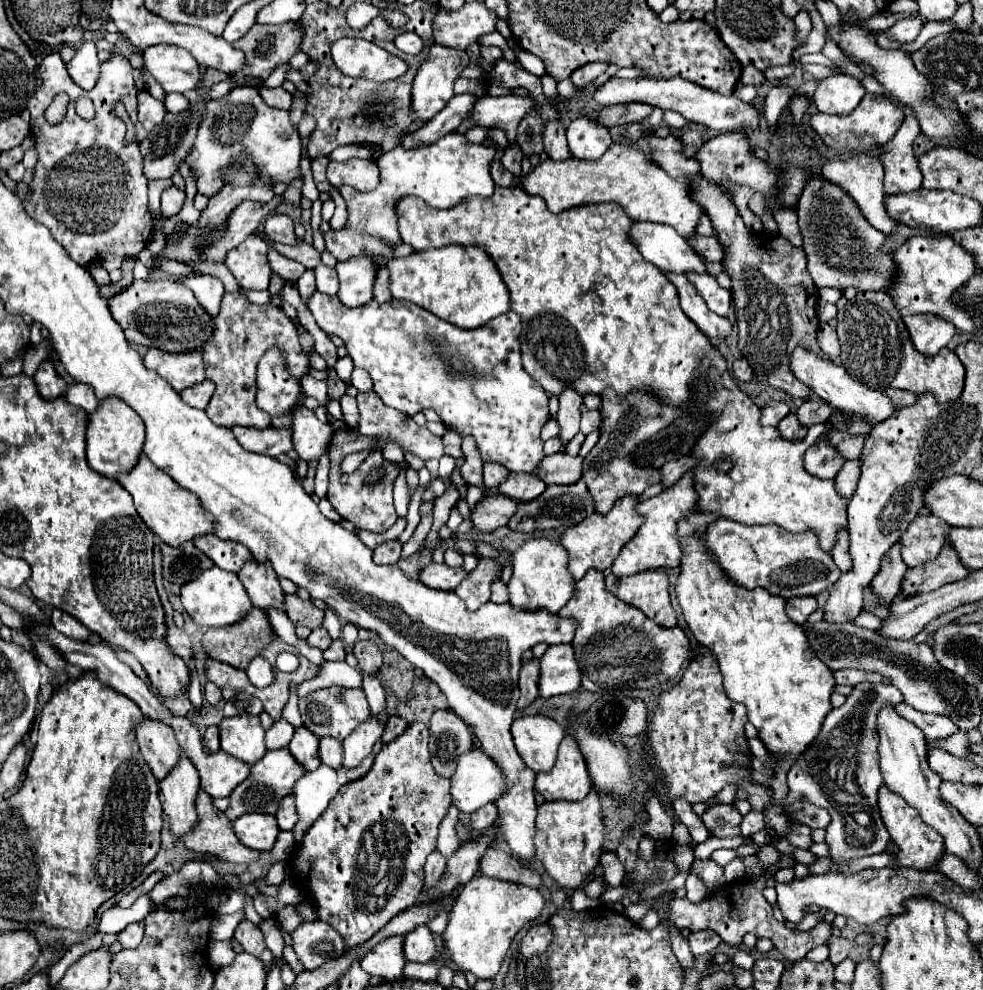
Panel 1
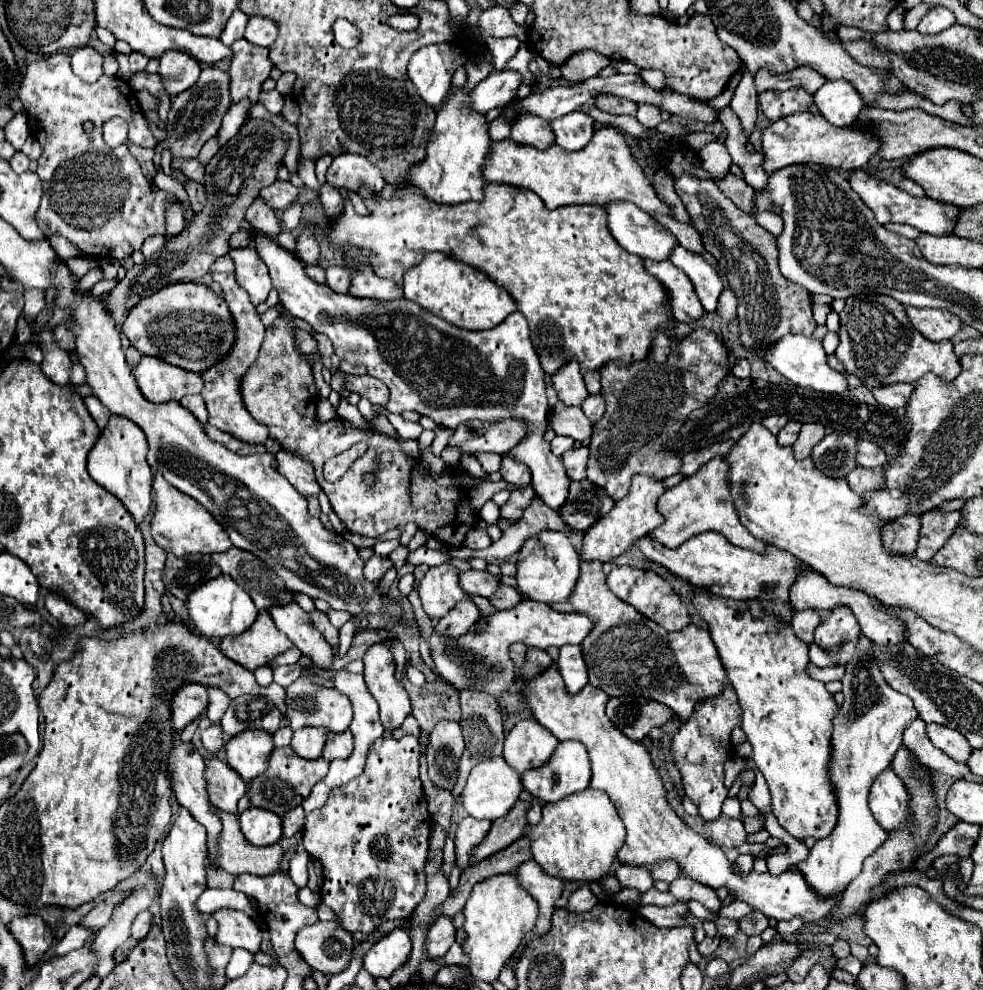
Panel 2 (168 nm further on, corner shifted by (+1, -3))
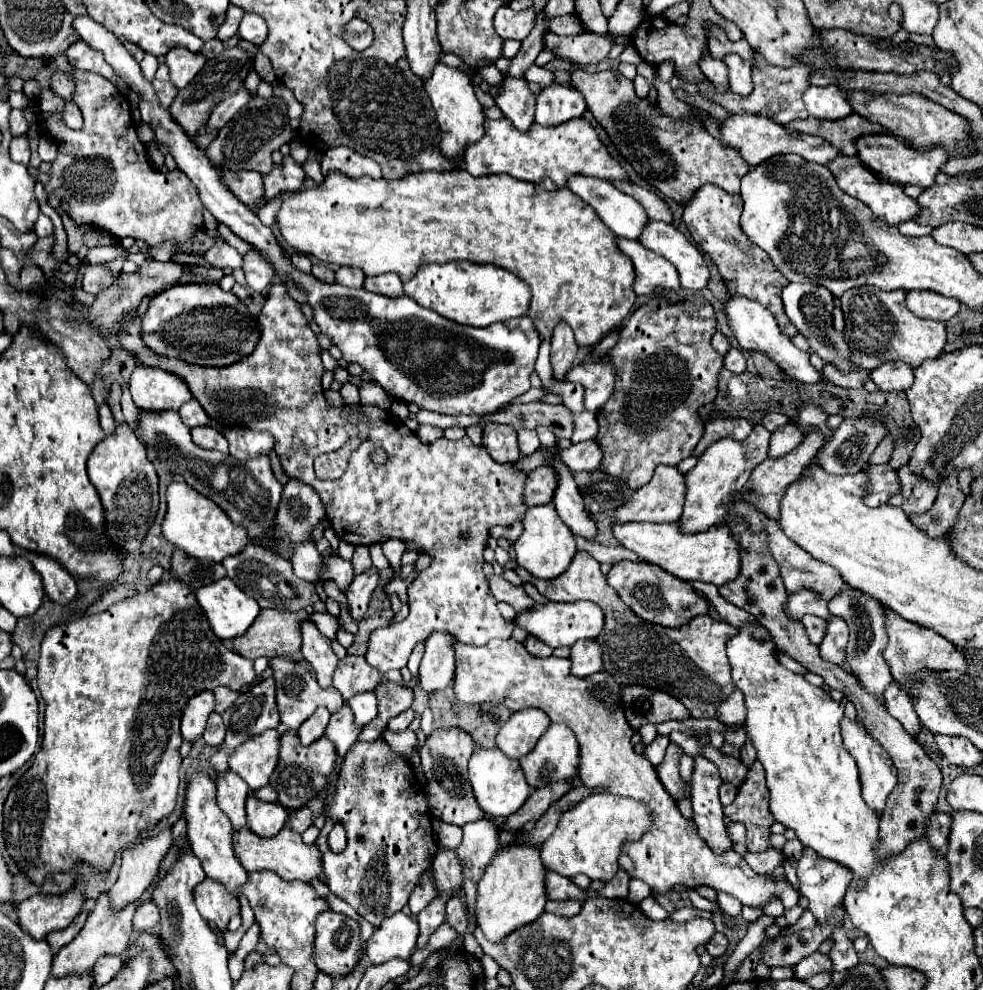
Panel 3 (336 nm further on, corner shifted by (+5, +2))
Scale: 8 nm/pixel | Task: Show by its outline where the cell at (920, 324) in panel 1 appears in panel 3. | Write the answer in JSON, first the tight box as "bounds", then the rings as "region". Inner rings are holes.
{"bounds":[907,292,959,322],"region":[[[909,292],[907,294],[907,308],[921,318],[931,318],[939,322],[947,322],[959,310],[959,300],[949,296],[941,296],[935,292]]]}

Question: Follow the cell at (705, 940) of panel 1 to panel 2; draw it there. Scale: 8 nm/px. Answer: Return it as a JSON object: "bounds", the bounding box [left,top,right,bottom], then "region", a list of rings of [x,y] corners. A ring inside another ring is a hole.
{"bounds":[697,937,719,959],"region":[[[705,937],[699,945],[697,945],[697,951],[705,957],[705,959],[709,959],[709,957],[713,957],[713,953],[715,953],[715,949],[719,947],[719,937]]]}

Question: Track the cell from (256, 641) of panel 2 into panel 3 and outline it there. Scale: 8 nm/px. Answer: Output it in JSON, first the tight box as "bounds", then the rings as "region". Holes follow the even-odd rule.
{"bounds":[233,610,309,660],"region":[[[261,610],[253,628],[249,628],[245,636],[233,640],[235,652],[249,660],[259,656],[295,656],[301,650],[301,620],[309,620],[307,610]]]}

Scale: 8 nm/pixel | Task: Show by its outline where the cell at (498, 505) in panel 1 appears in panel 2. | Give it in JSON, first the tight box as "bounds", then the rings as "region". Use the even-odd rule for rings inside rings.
{"bounds":[499,489,535,521],"region":[[[515,489],[511,491],[511,497],[505,505],[499,507],[499,513],[501,513],[501,519],[507,519],[507,521],[517,521],[525,507],[531,503],[531,499],[535,497],[535,491],[533,489]]]}

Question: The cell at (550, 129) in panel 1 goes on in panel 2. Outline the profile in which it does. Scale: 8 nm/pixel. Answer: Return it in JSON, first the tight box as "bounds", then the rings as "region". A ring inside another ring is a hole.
{"bounds":[511,115,555,149],"region":[[[521,115],[511,127],[511,139],[521,145],[533,145],[537,149],[549,149],[549,145],[555,143],[549,123],[535,115]]]}

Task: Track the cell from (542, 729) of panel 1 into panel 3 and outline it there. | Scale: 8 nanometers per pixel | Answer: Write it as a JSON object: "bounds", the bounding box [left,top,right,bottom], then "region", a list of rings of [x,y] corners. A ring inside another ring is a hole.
{"bounds":[497,708,551,760],"region":[[[537,708],[513,712],[497,734],[497,748],[507,756],[519,760],[535,748],[537,740],[543,736],[549,724],[551,720],[545,716],[545,712]]]}

